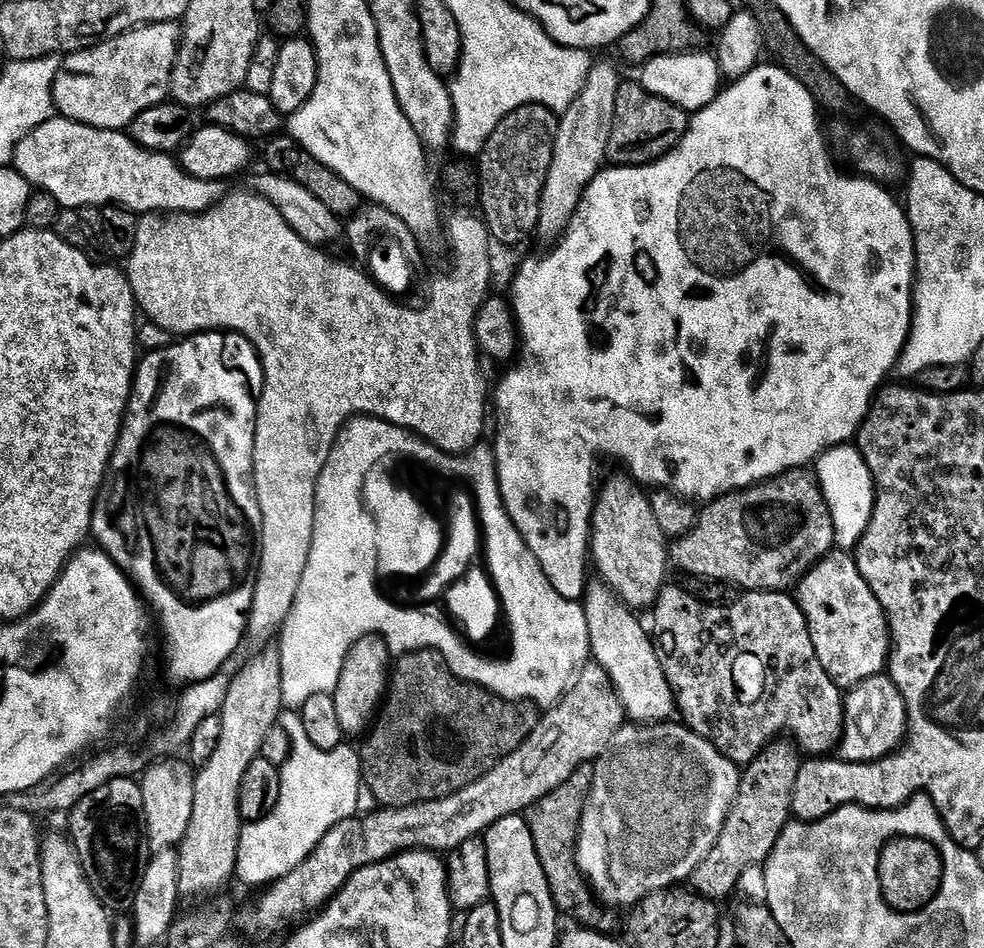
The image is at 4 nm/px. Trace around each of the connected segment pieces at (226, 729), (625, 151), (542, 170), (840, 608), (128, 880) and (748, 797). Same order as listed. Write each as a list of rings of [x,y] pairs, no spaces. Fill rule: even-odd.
[[[264,646],[240,673],[229,682],[225,701],[218,715],[220,733],[211,745],[209,758],[192,780],[185,837],[178,845],[177,886],[179,895],[208,896],[224,888],[235,877],[235,855],[242,827],[240,786],[248,768],[261,755],[267,730],[277,723],[280,702],[280,650]]]
[[[621,83],[614,106],[612,133],[608,139],[607,159],[616,166],[639,166],[671,152],[688,128],[689,113],[657,96],[651,96],[639,83]]]
[[[528,104],[525,108],[513,108],[502,122],[490,134],[490,138],[484,143],[484,149],[478,157],[478,171],[480,173],[480,203],[479,211],[482,219],[488,226],[489,237],[500,244],[516,244],[519,240],[527,238],[531,232],[537,231],[540,222],[540,199],[546,182],[546,174],[550,170],[552,161],[552,142],[554,132],[551,127],[544,125],[544,119],[550,116],[549,109]]]
[[[825,558],[800,577],[794,599],[808,620],[808,629],[819,671],[824,672],[836,687],[844,690],[848,684],[848,660],[860,664],[864,660],[867,675],[879,676],[890,660],[888,618],[878,598],[860,573],[840,560]]]
[[[135,779],[108,781],[100,790],[95,790],[78,802],[70,812],[72,818],[71,843],[97,896],[108,900],[120,900],[131,893],[138,876],[136,855],[142,850],[142,828],[138,823],[137,801],[140,786]],[[108,899],[108,900],[107,900]]]
[[[780,738],[763,749],[760,756],[743,769],[732,809],[722,826],[718,842],[690,877],[691,887],[703,899],[713,902],[726,899],[739,886],[744,872],[750,871],[755,864],[756,867],[763,865],[768,859],[785,824],[789,823],[792,787],[801,763],[802,756],[797,745]]]

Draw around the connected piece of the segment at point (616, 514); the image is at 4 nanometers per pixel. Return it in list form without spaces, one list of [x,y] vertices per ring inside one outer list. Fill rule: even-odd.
[[[627,475],[612,476],[601,483],[592,505],[590,560],[605,588],[632,610],[651,609],[666,587],[664,571],[670,568],[666,537],[654,518],[651,499]]]

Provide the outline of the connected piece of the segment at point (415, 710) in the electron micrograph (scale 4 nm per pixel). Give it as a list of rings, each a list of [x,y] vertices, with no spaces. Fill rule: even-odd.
[[[435,651],[405,652],[397,660],[400,661],[397,664],[395,661],[394,667],[391,669],[390,679],[387,681],[387,693],[382,700],[382,707],[379,709],[378,715],[370,728],[372,737],[365,742],[364,748],[362,747],[362,780],[366,785],[367,791],[368,788],[372,791],[373,798],[378,802],[377,805],[386,808],[405,808],[411,804],[421,804],[422,802],[430,802],[432,799],[446,798],[448,795],[462,790],[467,784],[473,784],[475,780],[486,775],[499,760],[503,760],[505,756],[508,756],[513,750],[520,747],[520,743],[532,731],[534,719],[532,720],[530,713],[523,712],[520,709],[523,707],[519,703],[509,703],[507,700],[502,700],[481,687],[473,686],[469,683],[461,683],[452,676],[451,672],[442,663],[441,657]]]

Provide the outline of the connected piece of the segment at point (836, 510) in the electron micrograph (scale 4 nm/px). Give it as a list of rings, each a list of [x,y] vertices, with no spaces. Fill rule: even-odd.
[[[852,444],[829,448],[814,464],[814,475],[826,498],[834,526],[835,547],[853,551],[868,529],[875,504],[875,484],[864,456]]]

